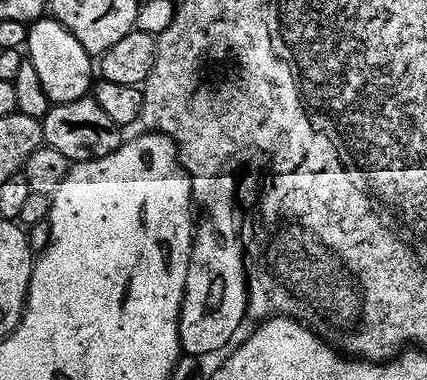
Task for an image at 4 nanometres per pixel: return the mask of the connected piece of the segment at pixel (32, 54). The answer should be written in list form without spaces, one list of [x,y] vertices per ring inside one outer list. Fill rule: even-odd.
[[[44,17],[35,20],[27,29],[25,59],[37,69],[41,89],[45,89],[48,104],[68,103],[84,98],[93,87],[93,56],[55,19]]]

